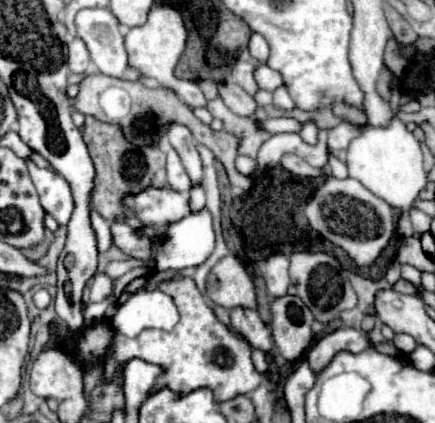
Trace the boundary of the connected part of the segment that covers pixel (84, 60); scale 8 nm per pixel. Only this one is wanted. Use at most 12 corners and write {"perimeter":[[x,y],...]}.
{"perimeter":[[81,38],[69,44],[69,68],[83,74],[91,58]]}

